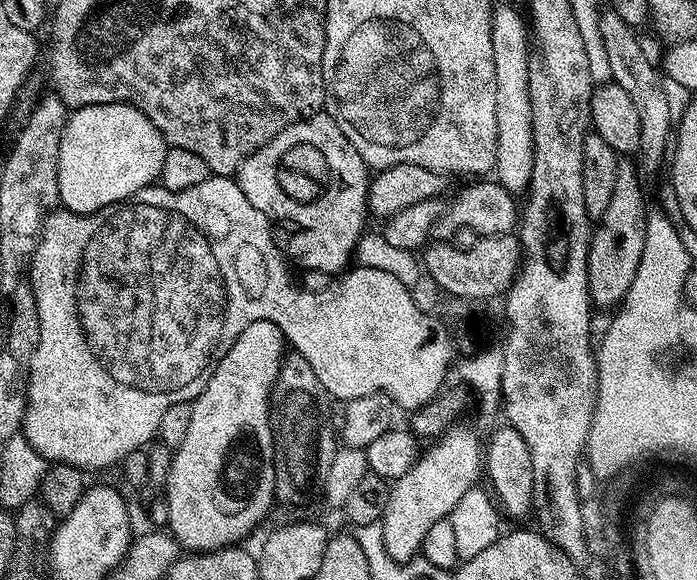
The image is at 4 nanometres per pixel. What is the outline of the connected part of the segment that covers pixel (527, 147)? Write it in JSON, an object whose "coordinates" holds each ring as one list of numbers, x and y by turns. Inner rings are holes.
{"coordinates":[[497,3,492,9,492,34,494,42,494,82,498,82,498,91,494,97,494,119,498,122,498,146,496,147,495,179,513,194,524,194,534,170,534,122,530,110,530,28,525,17,512,4]]}

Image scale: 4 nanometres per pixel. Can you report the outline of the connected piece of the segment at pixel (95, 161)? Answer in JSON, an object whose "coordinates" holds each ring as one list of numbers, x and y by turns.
{"coordinates":[[95,104,94,106,75,109,69,115,66,126,62,130,62,146,58,146,58,194,60,195,60,204,69,212,77,212,83,216,88,216,91,212,97,212,100,208,130,198,138,190,155,185,159,181,162,162,166,158,168,149,169,145,165,144,164,136,154,126,154,122,150,122,150,118,146,118,146,114,142,114,134,106,129,104]]}

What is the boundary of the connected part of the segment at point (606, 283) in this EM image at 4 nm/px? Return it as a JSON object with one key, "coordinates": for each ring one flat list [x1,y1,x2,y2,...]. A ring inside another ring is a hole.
{"coordinates":[[628,162,621,163,618,182,614,182,614,194,606,205,606,214,595,225,592,243,588,246,588,298,600,308,612,308,623,304,624,296,638,274,638,262,642,262,642,246,646,242,646,218,644,196,640,193,640,180,632,173]]}

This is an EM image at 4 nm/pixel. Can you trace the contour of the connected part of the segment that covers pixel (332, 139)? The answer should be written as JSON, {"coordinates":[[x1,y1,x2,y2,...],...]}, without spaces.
{"coordinates":[[317,114,286,126,242,162,234,179,250,198,250,206,262,210,269,221,281,220,300,231,289,238,286,252,289,257,297,255,302,267,340,274,353,263,356,243,370,219,370,169,331,116]]}

